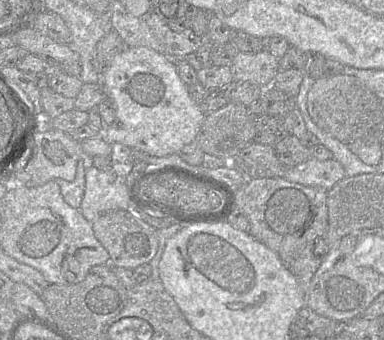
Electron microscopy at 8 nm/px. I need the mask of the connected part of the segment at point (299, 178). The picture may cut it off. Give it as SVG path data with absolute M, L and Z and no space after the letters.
M311 157L303 164L285 167L283 177L305 186L329 190L345 176L342 164L334 158L318 160Z

